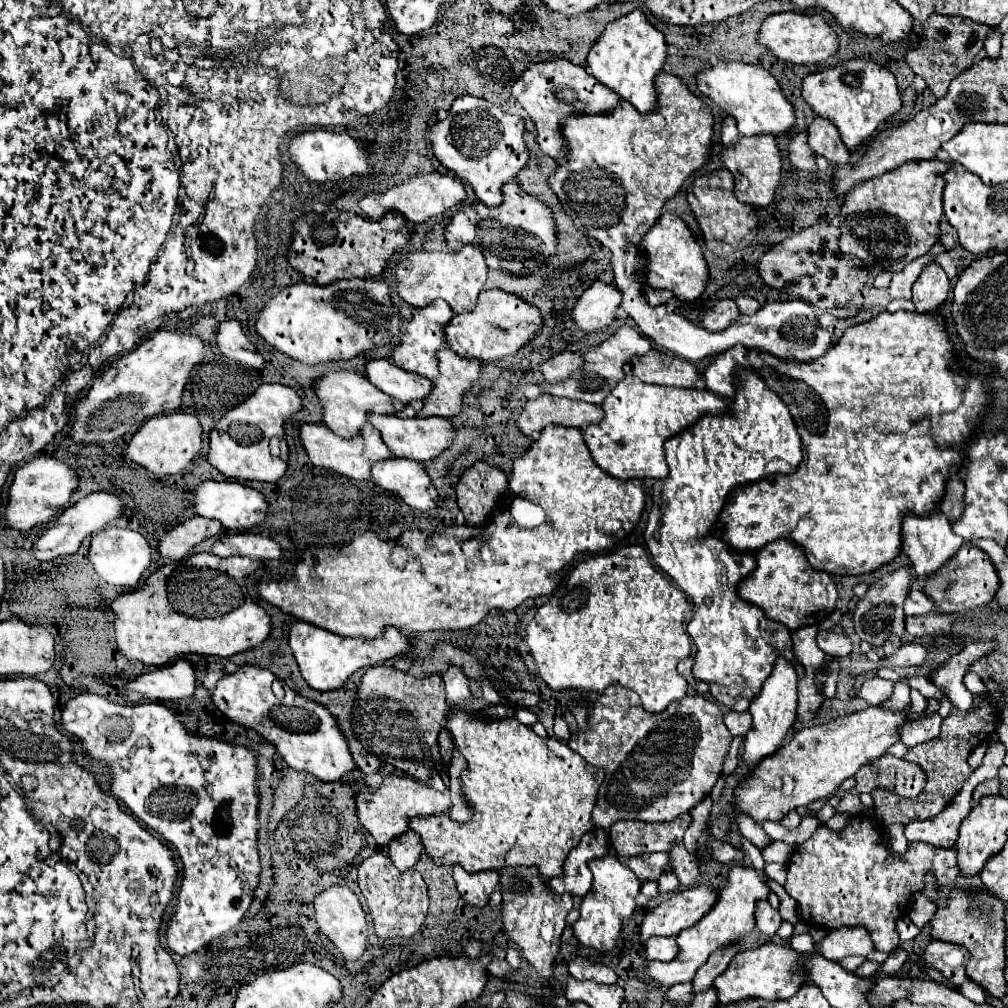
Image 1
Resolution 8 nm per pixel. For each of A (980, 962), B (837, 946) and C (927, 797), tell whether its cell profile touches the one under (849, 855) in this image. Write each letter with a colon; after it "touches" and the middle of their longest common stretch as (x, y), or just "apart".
A: touches (935, 888)
B: touches (858, 926)
C: touches (878, 821)

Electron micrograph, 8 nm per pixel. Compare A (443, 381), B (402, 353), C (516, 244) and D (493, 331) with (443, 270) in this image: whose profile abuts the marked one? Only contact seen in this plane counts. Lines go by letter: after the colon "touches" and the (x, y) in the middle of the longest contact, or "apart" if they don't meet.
A: apart
B: touches (436, 300)
C: touches (475, 246)
D: touches (473, 307)

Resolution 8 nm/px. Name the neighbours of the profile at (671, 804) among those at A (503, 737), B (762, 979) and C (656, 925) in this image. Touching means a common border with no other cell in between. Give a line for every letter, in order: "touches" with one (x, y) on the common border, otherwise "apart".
A: touches (599, 785)
B: apart
C: apart

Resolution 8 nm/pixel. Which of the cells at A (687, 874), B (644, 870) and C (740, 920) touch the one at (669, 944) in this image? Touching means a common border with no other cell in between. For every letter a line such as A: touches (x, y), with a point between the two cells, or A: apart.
A: apart
B: apart
C: touches (672, 958)

